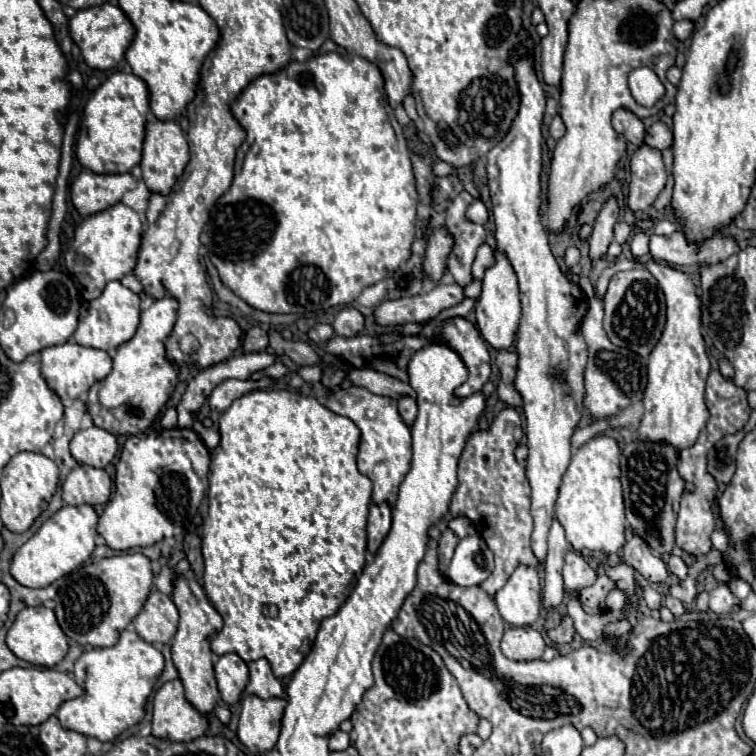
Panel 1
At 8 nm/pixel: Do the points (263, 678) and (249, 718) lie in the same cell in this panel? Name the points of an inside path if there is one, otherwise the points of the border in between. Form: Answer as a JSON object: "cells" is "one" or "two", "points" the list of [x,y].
{"cells":"two","points":[[244,694],[257,695],[258,697],[264,698],[265,700],[273,699],[276,697],[286,697]]}

